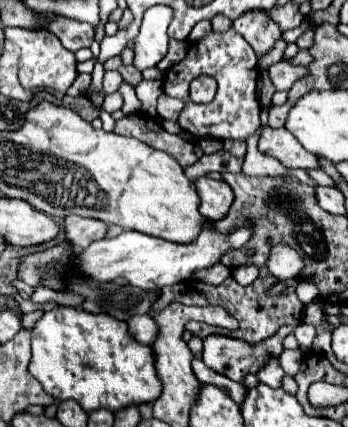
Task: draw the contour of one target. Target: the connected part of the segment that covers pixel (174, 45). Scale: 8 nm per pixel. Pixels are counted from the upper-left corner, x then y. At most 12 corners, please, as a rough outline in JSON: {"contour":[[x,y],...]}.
{"contour":[[171,40],[167,56],[159,62],[165,72],[181,62],[189,44],[185,40]]}

